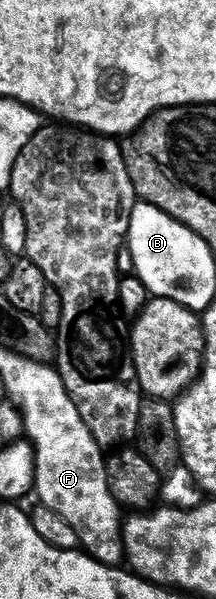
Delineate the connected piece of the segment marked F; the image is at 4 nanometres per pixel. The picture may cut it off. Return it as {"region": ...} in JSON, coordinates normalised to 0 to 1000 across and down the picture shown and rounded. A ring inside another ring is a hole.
{"region":[[[194,659],[194,693],[139,699],[116,731],[153,741],[171,760],[157,811],[167,826],[194,831],[190,845],[278,856],[315,876],[361,885],[361,903],[394,925],[472,940],[560,942],[583,930],[565,907],[574,866],[546,861],[556,841],[509,815],[495,761],[472,760],[481,746],[435,733],[338,663],[269,666],[269,659],[231,659],[231,673],[213,673],[213,659]]]}

